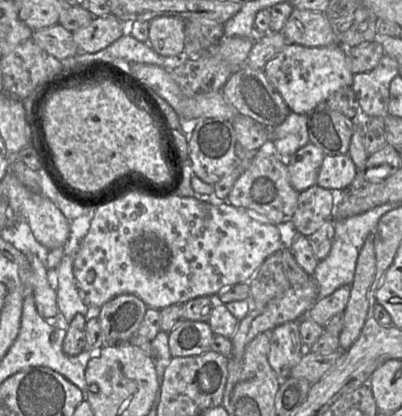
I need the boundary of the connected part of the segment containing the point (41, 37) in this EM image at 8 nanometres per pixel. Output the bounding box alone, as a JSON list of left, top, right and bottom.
[32,24,79,61]

